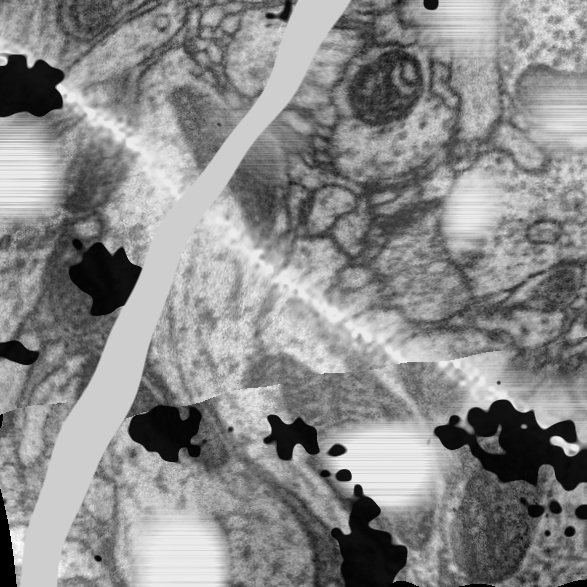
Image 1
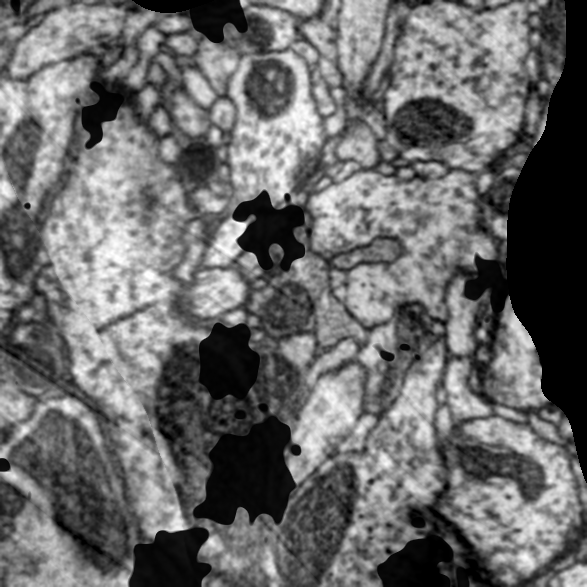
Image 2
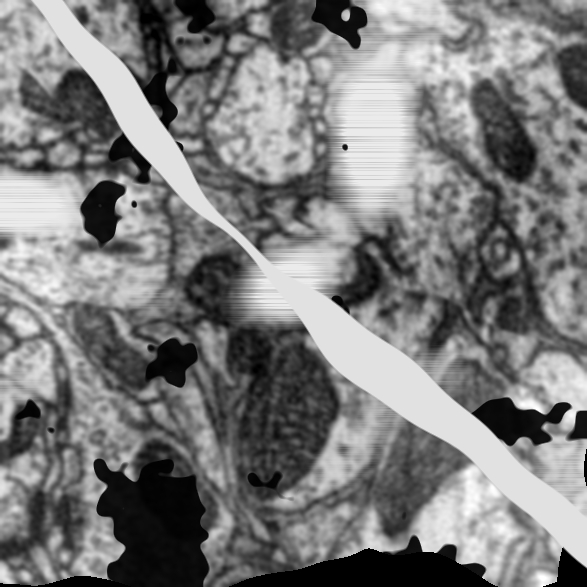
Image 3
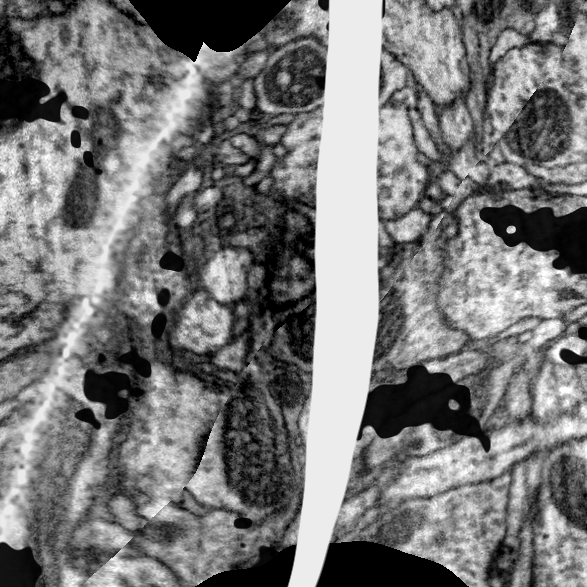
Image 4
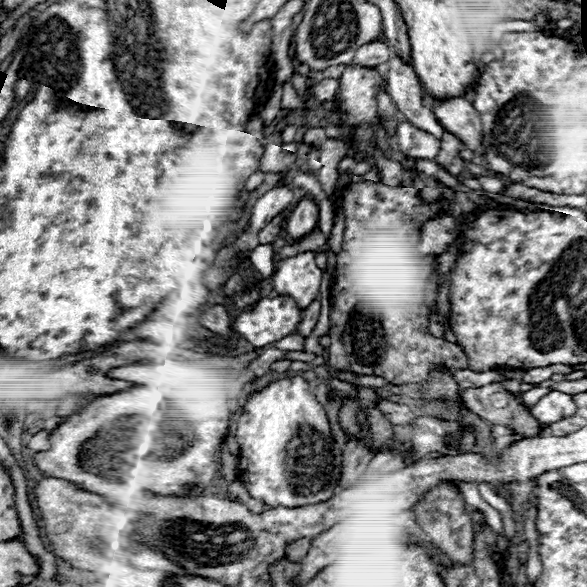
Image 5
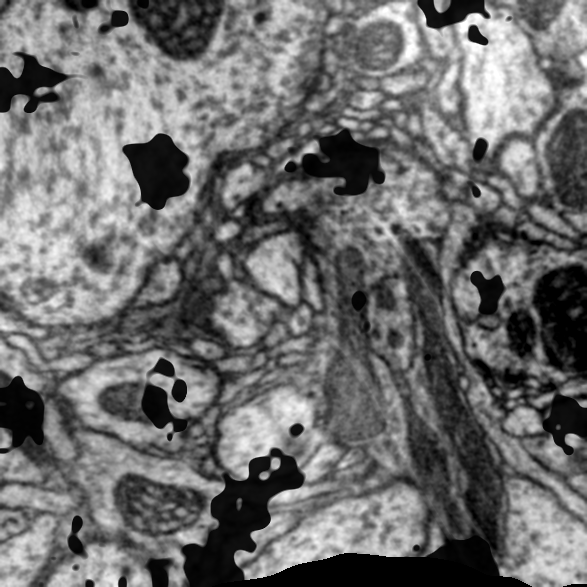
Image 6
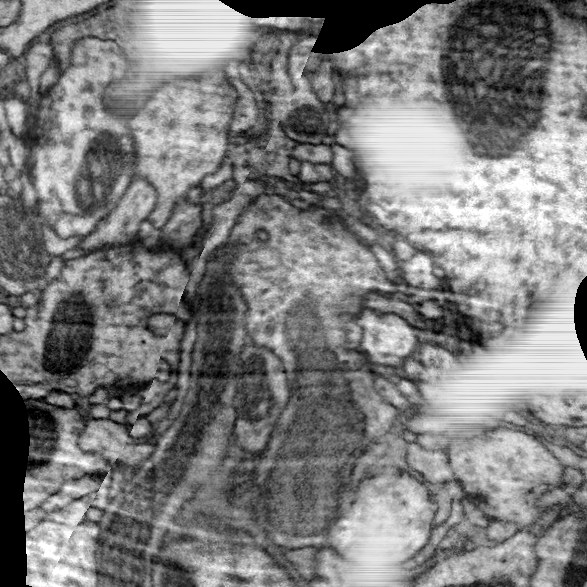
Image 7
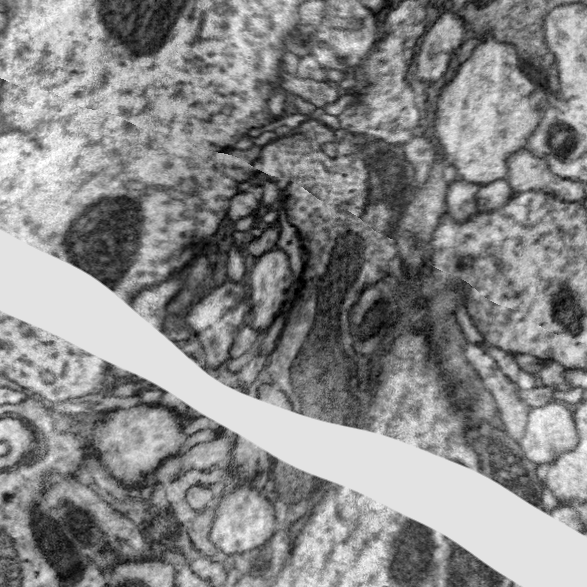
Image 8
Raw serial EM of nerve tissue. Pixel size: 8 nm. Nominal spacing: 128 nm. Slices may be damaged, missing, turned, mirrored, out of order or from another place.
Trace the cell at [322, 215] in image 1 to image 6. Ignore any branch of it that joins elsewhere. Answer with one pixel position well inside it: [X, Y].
[274, 270]

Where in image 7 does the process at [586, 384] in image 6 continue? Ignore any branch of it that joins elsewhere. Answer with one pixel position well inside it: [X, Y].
[64, 401]

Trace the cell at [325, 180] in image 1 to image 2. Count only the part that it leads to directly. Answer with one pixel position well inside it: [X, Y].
[204, 201]

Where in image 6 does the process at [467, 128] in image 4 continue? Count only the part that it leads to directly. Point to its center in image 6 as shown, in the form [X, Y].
[517, 159]

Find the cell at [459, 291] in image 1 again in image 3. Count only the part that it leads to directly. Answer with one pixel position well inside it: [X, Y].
[216, 283]

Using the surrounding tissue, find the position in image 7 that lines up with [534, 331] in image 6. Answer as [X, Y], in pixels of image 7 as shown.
[105, 333]

